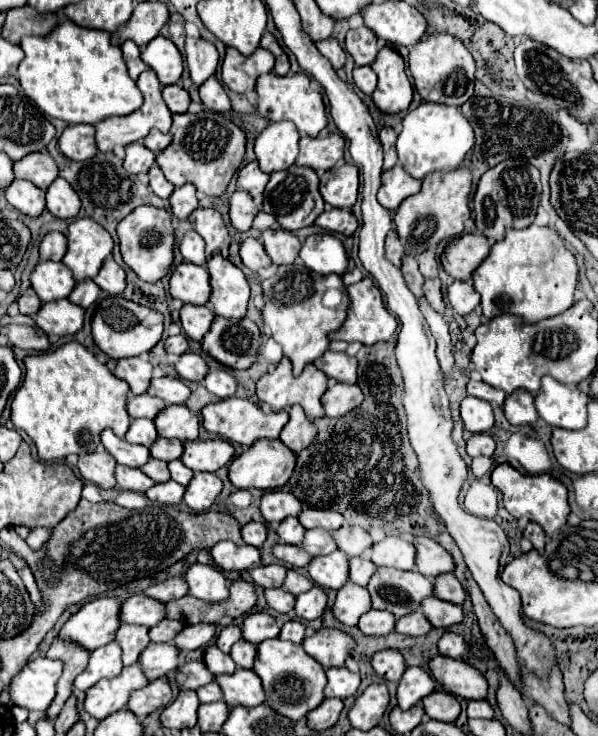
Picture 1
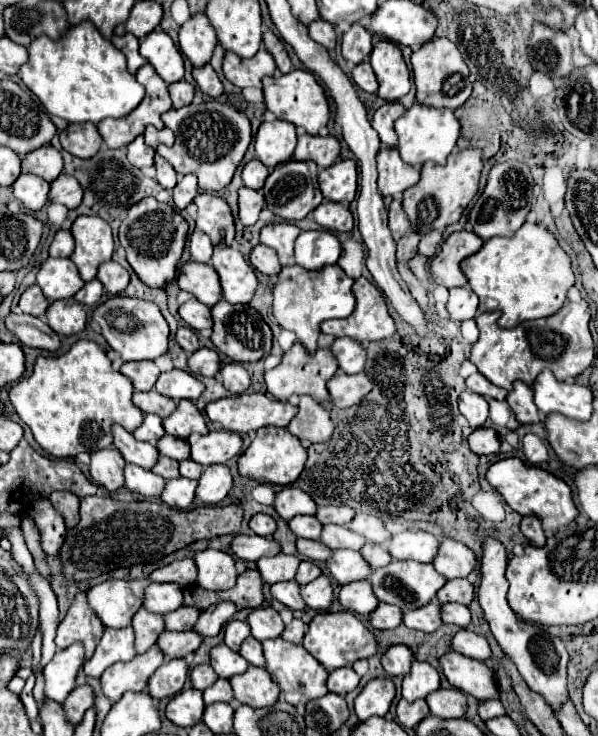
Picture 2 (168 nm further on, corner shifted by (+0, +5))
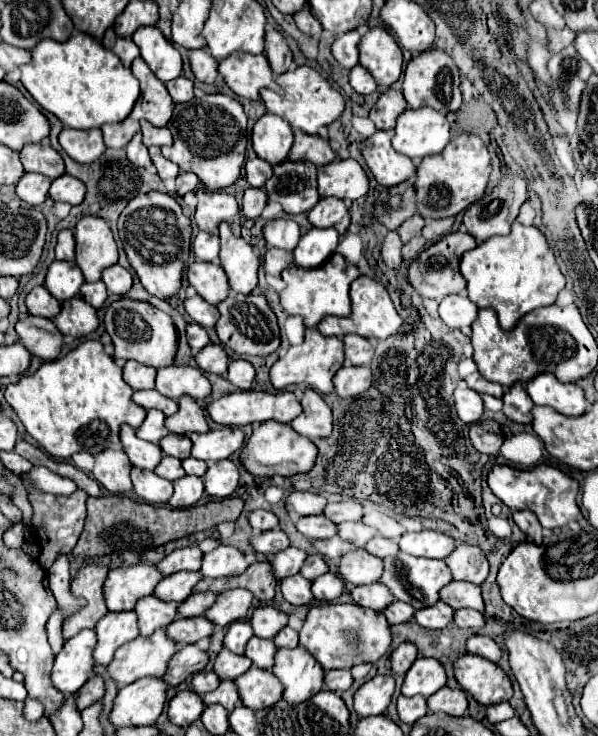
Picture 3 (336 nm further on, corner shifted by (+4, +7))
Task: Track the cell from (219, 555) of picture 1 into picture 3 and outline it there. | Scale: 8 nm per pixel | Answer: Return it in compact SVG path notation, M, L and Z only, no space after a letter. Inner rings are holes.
M273 529L273 531L263 531L263 533L251 535L249 545L257 553L269 555L269 553L277 553L277 551L287 549L289 547L289 539L287 539L287 535L281 529Z

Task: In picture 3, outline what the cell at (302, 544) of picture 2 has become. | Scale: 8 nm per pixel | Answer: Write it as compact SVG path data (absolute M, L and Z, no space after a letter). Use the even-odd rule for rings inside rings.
M337 535L331 537L331 539L313 541L313 547L315 547L315 551L317 551L319 555L323 555L323 557L327 557L327 559L339 559L343 553L355 549L355 545L341 541Z

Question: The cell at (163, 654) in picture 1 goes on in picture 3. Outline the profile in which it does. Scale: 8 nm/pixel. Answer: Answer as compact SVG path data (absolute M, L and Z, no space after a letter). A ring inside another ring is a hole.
M191 617L191 619L175 619L167 629L167 637L173 639L177 645L191 645L203 637L209 637L213 631L213 623L205 617Z

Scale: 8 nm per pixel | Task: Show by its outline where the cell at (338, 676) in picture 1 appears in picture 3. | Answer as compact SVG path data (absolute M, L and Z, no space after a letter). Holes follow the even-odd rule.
M333 669L333 671L325 673L325 687L335 693L347 691L351 687L351 683L353 683L353 677L351 677L349 669Z

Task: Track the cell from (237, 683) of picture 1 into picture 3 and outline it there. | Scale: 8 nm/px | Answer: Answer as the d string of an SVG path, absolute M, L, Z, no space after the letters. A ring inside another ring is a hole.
M251 667L247 673L235 679L239 697L249 709L271 707L281 699L283 685L277 681L273 671L263 671L259 667Z

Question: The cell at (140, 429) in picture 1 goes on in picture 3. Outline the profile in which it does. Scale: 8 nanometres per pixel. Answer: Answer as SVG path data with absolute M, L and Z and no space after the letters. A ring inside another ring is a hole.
M149 409L145 421L137 429L137 437L139 439L145 439L145 441L151 441L151 443L159 443L167 435L167 429L163 425L163 419L165 419L165 415L161 411Z

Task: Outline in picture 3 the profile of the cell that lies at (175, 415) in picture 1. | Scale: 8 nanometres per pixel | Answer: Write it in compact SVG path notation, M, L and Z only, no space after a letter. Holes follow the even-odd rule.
M187 395L179 399L179 411L165 419L165 427L169 433L177 433L177 435L187 435L191 431L197 431L197 433L209 431L203 409L197 405L195 399Z

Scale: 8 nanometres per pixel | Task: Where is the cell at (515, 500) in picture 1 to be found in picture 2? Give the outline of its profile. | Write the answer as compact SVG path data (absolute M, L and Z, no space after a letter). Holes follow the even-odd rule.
M511 457L511 459L493 463L489 467L485 479L495 491L499 491L499 495L505 499L505 503L513 511L517 511L519 515L537 515L547 533L555 533L561 525L571 523L579 515L579 511L571 499L571 487L563 479L559 479L539 467L527 467L521 459Z

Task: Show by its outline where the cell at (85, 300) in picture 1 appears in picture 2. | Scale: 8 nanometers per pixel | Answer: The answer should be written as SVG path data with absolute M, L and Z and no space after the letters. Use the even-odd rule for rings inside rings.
M93 279L85 283L81 291L75 293L75 299L83 305L95 305L101 299L101 295L103 295L103 283L99 279Z

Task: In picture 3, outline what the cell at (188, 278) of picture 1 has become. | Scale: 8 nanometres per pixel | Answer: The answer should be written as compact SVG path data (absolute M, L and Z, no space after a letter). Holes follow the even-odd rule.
M193 261L187 267L187 281L211 305L217 305L229 293L227 277L225 277L225 271L221 269L219 263Z

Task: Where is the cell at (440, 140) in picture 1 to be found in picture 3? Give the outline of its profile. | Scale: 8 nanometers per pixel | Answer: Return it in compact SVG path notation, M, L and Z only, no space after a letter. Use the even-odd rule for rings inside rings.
M433 107L407 109L397 117L393 149L411 159L441 153L449 143L449 121Z

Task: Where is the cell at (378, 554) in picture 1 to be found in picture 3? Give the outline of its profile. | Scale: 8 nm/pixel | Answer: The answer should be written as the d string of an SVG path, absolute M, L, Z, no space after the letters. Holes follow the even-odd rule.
M419 531L405 533L399 541L399 549L413 557L445 559L455 549L455 541L439 531Z

